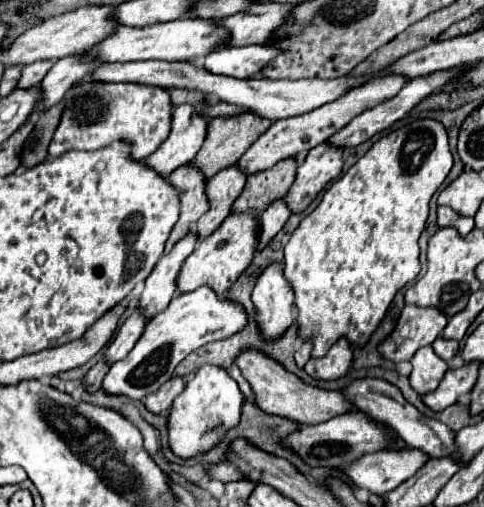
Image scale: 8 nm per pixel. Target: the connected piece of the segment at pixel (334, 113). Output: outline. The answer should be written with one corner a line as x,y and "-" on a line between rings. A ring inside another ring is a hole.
395,74
377,76
377,78
369,80
367,84
359,86
359,90
351,90
351,92
347,92
343,98
339,98
339,100
335,100
335,102
329,102
327,106
319,106
319,108
315,108
315,110
311,110
311,112
307,112
307,114
301,114
301,116
277,120
277,122
275,122
265,134
261,134
261,136
251,144
251,148
237,160
239,170
241,170
245,176
251,176
251,174
269,170
269,168
273,168
279,160
293,158
293,156
297,156
297,154
301,154
301,160
303,160
311,148
315,148
319,142
327,140
331,134
335,134
337,130
341,130
341,126
345,126
351,118
359,116
363,110
369,110
371,106
377,106
377,104
381,104
381,102
393,98
395,94
399,94
399,90
403,88
403,84
405,84
405,78
395,76

